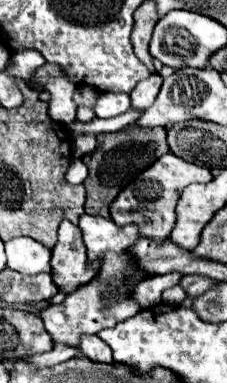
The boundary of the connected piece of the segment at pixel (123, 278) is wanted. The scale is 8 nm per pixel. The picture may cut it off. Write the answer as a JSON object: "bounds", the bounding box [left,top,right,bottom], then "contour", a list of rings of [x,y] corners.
{"bounds":[40,215,146,347],"contour":[[[82,215],[78,227],[84,233],[84,243],[88,249],[88,259],[94,261],[102,257],[102,269],[100,273],[74,293],[70,293],[60,305],[50,305],[46,311],[40,313],[46,331],[50,333],[54,343],[64,343],[78,347],[80,335],[84,333],[98,333],[100,329],[114,327],[120,321],[130,319],[140,311],[140,307],[132,301],[128,293],[132,293],[134,283],[144,279],[146,275],[134,265],[132,257],[128,255],[128,249],[138,239],[136,227],[118,227],[112,219],[96,217],[96,215]]]}

